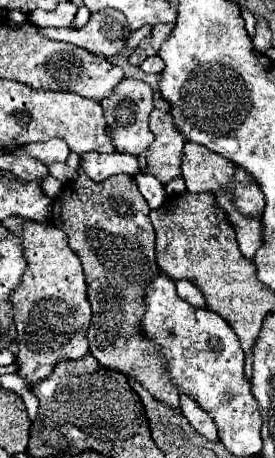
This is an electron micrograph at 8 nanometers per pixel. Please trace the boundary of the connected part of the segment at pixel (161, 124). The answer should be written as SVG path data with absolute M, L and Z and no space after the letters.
M153 110L149 116L149 126L155 140L143 154L139 154L141 172L155 176L161 184L167 184L181 176L181 156L187 140L175 128L169 112Z

